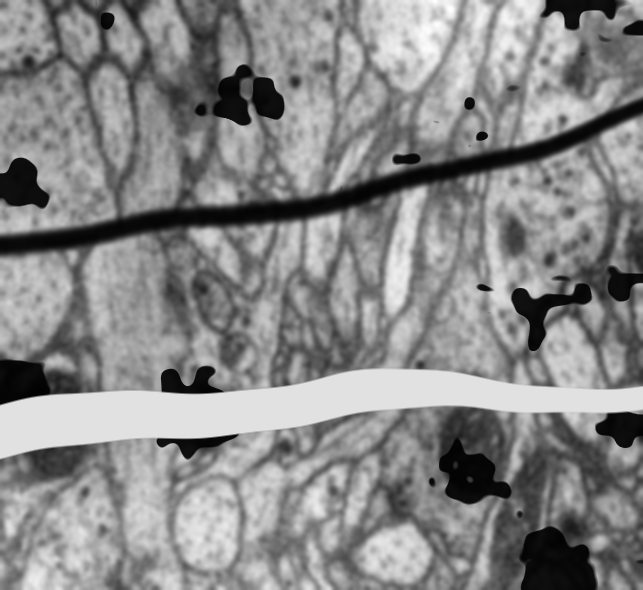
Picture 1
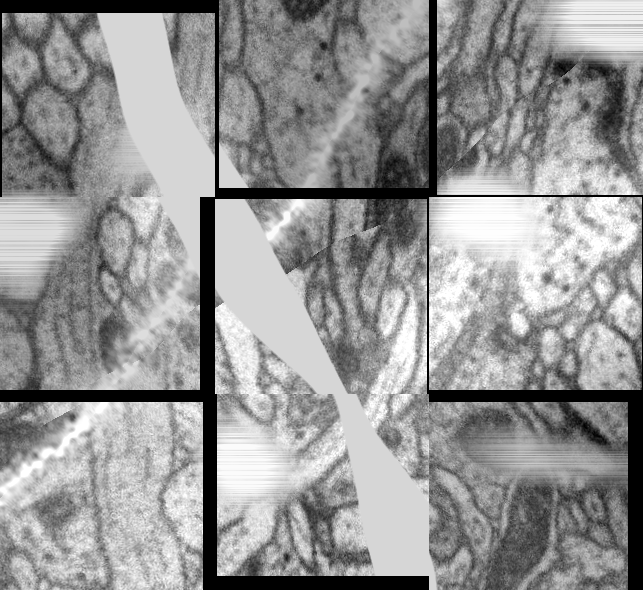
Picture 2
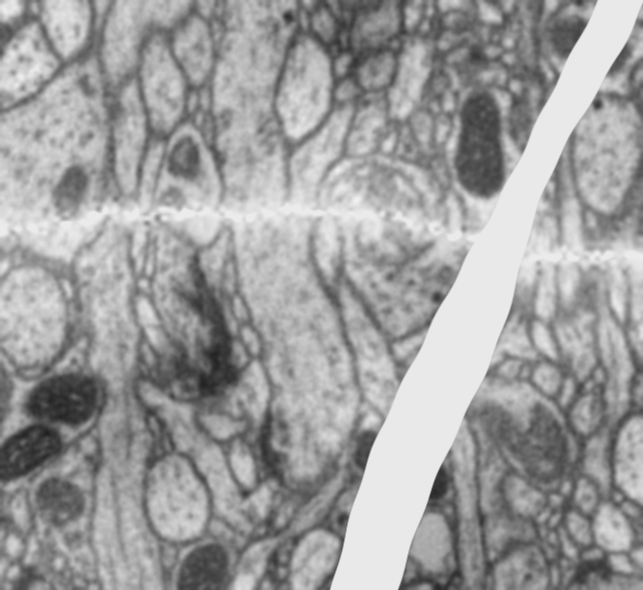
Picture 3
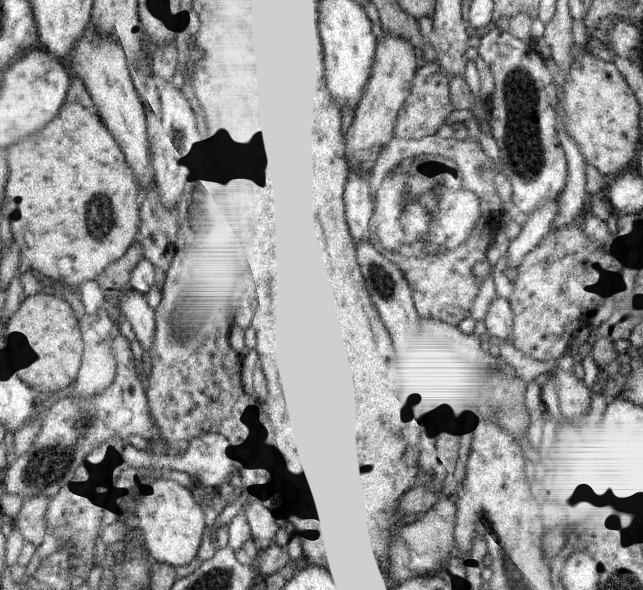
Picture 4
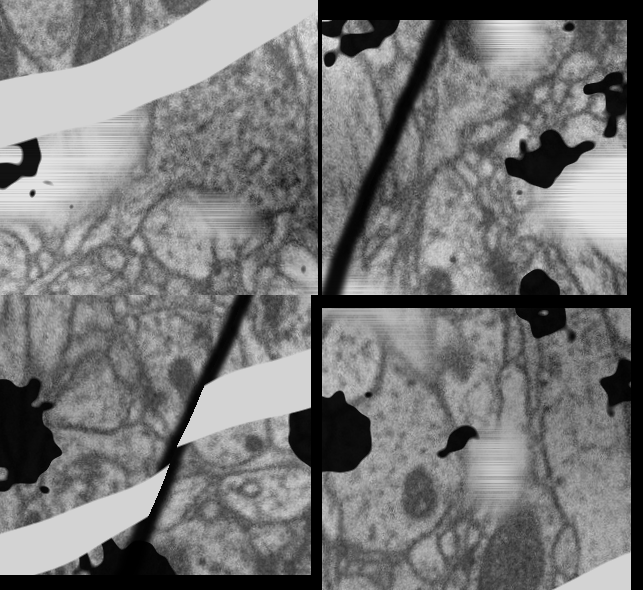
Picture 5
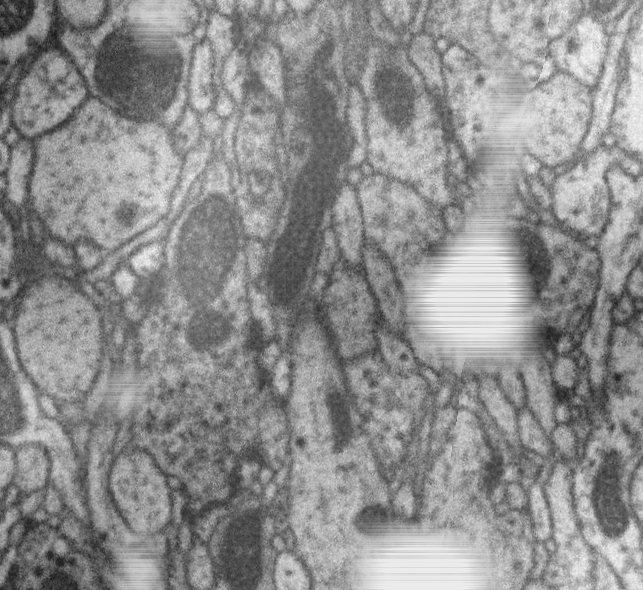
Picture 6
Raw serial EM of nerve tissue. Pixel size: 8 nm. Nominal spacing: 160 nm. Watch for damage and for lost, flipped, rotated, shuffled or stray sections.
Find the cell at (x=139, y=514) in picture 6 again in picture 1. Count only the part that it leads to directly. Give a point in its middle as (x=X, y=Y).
(x=207, y=524)

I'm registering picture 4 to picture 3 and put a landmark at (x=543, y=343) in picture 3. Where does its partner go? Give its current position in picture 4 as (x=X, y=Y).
(x=522, y=308)

